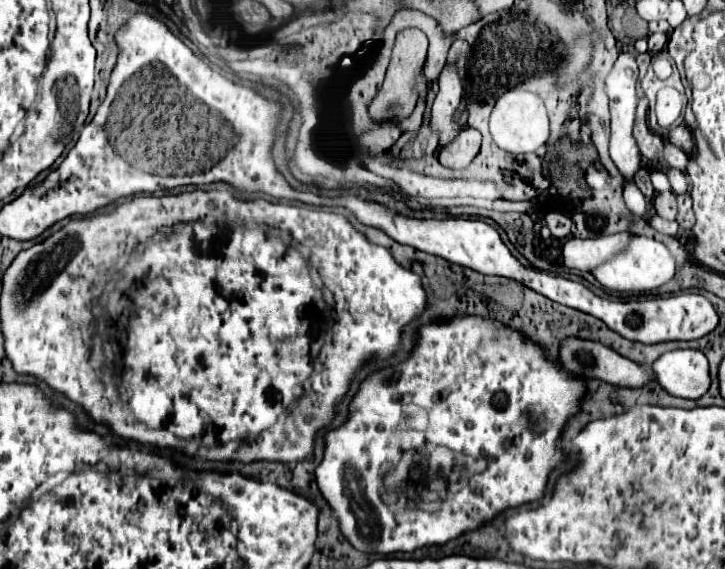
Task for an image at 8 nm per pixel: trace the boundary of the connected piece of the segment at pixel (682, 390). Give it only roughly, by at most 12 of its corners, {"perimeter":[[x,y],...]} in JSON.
{"perimeter":[[673,350],[653,362],[673,396],[701,398],[709,362],[699,350]]}

